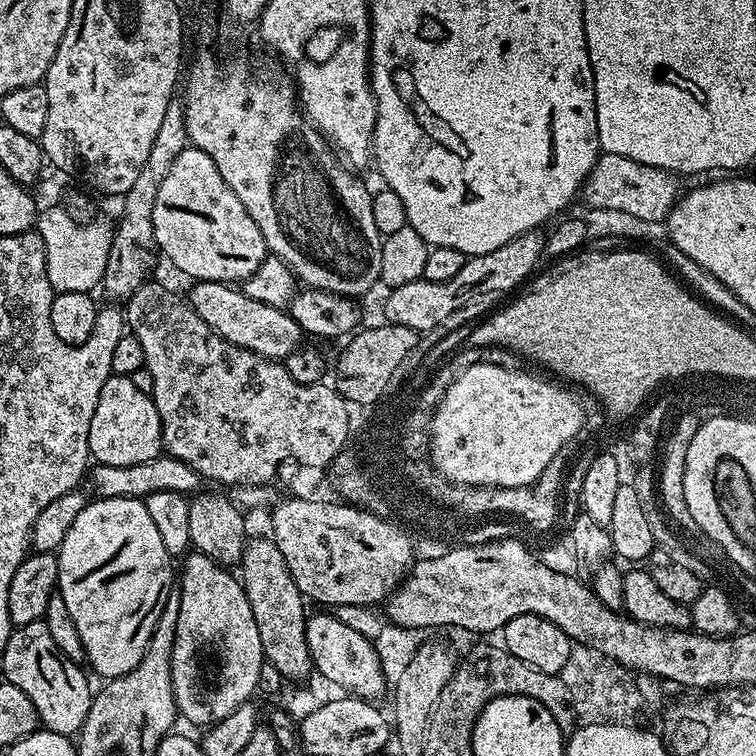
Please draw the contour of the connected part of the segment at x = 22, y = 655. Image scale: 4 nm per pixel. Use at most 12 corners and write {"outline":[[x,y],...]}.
{"outline":[[43,619],[6,642],[3,679],[41,725],[75,737],[94,688]]}

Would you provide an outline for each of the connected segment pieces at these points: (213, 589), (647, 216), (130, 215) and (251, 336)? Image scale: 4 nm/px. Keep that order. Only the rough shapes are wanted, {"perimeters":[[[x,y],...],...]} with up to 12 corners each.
{"perimeters":[[[195,550],[178,572],[176,711],[211,726],[266,662],[243,583]],[[601,151],[582,189],[589,209],[667,221],[677,173]],[[174,98],[115,221],[102,292],[127,302],[158,260],[154,202],[189,147]],[[218,280],[186,299],[226,342],[283,361],[302,344],[285,309]]]}

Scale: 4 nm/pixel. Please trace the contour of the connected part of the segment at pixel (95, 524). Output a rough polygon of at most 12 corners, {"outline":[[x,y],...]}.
{"outline":[[143,499],[85,503],[56,556],[87,667],[138,666],[174,590]]}

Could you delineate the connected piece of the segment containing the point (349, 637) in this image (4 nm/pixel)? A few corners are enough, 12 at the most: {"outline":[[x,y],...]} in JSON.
{"outline":[[316,610],[305,619],[317,675],[377,701],[388,688],[373,641]]}

